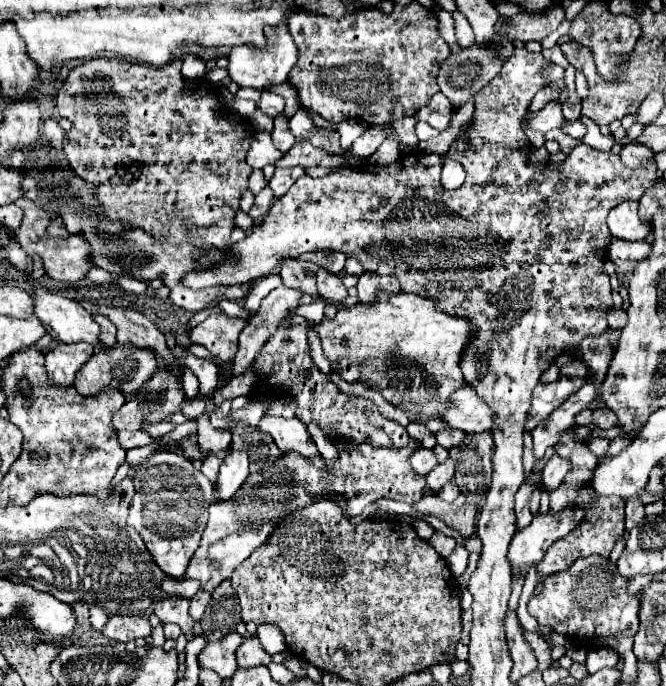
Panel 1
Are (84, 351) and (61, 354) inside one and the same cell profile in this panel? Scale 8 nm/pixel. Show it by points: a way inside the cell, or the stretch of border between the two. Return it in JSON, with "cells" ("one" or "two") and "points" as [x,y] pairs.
{"cells":"one","points":[[73,361]]}

